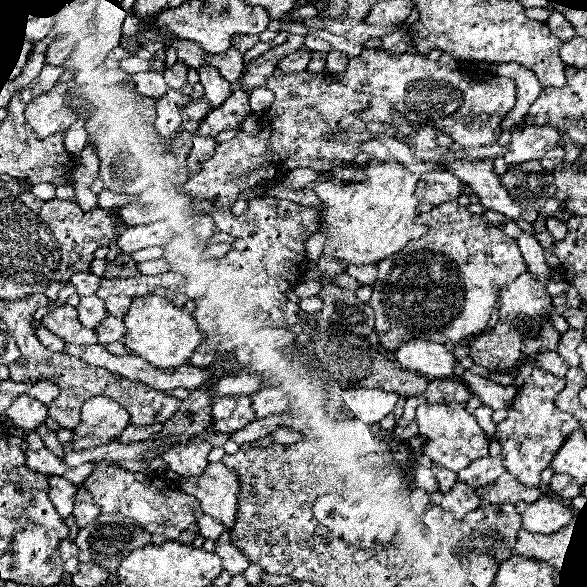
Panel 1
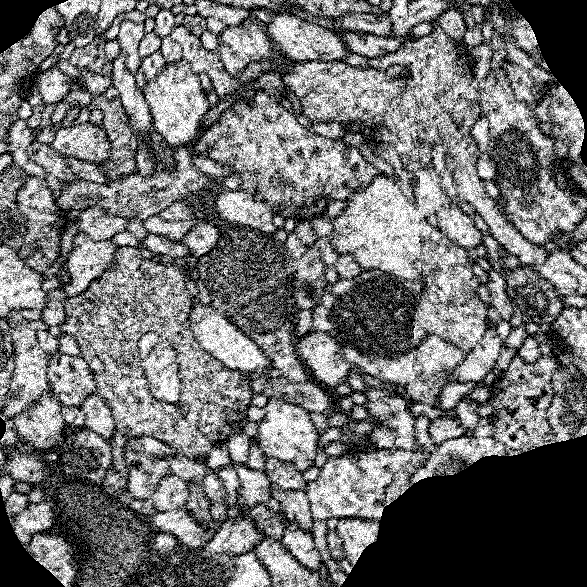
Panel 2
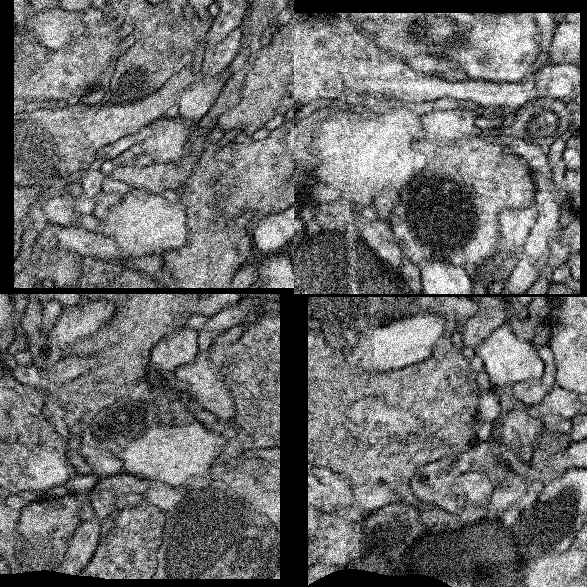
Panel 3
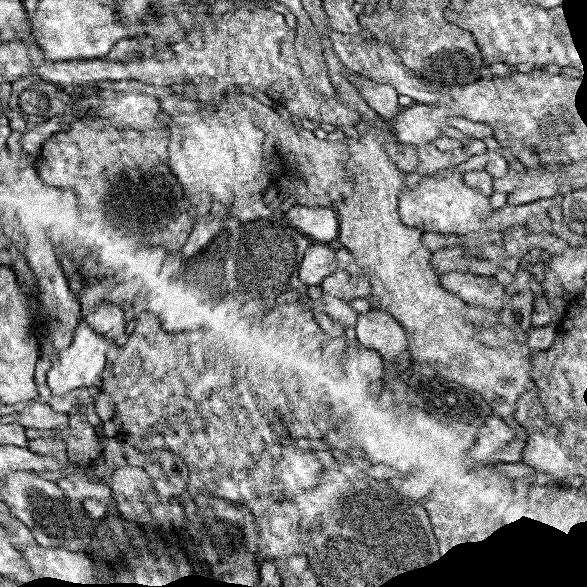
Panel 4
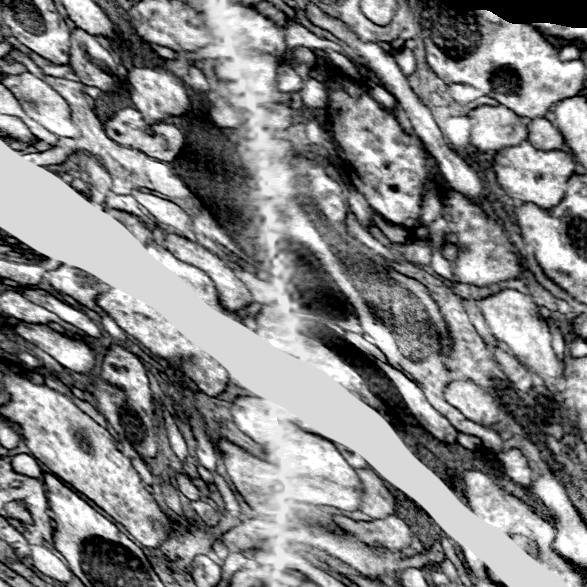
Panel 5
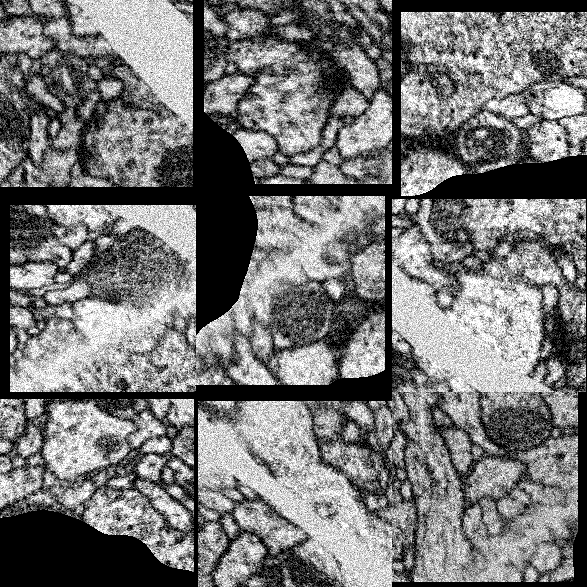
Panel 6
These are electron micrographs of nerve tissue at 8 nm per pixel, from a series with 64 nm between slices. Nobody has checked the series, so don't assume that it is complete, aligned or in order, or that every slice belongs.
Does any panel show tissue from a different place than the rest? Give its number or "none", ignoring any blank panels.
5

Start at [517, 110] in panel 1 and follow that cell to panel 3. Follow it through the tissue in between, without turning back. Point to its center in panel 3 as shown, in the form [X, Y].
[544, 18]

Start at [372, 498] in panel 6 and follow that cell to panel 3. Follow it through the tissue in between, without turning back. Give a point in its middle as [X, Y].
[98, 341]

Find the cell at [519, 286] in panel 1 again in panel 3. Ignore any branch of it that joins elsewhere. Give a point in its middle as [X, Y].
[515, 226]

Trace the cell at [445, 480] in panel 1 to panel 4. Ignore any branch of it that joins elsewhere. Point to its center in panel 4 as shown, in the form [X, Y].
[85, 413]

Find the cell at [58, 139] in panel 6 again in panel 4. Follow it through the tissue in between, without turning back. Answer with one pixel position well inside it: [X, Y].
[32, 142]

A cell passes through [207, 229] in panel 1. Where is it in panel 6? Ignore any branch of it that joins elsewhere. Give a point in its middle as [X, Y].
[493, 478]

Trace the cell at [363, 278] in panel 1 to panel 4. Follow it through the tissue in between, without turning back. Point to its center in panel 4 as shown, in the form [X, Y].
[198, 205]

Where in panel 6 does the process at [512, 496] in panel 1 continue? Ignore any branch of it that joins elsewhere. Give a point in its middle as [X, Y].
[326, 175]

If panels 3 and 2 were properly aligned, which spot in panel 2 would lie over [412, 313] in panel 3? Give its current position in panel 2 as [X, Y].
[252, 334]

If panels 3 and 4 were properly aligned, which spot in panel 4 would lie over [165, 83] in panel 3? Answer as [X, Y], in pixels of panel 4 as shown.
[412, 72]

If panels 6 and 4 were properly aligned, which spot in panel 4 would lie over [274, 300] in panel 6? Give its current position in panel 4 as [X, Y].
[38, 510]

